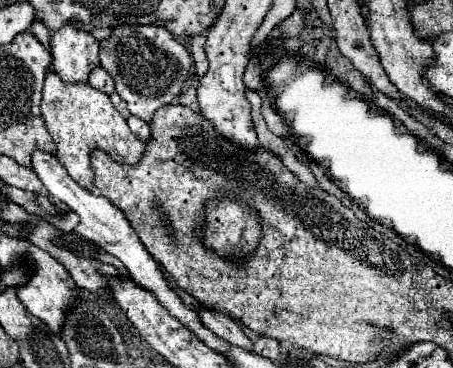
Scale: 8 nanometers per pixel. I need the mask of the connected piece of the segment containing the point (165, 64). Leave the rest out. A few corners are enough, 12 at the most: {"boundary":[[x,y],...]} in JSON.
{"boundary":[[117,25],[101,67],[151,121],[189,79],[191,55],[161,25]]}

